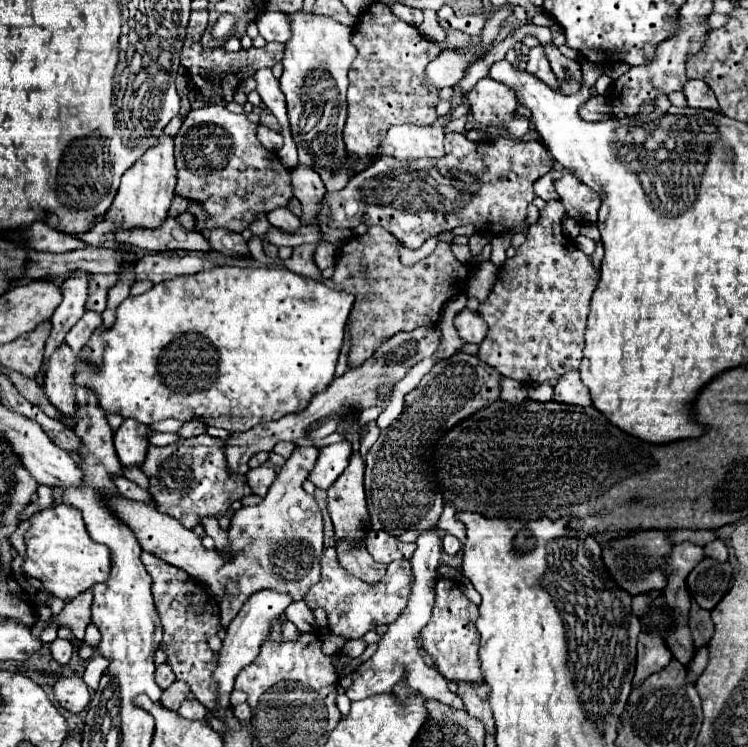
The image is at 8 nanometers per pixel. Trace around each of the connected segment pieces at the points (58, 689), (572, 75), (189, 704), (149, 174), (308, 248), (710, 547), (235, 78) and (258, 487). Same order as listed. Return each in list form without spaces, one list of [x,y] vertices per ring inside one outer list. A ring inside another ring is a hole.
[[[71,676],[71,678],[59,678],[53,686],[53,696],[55,700],[69,712],[79,714],[83,712],[83,708],[89,704],[89,688],[83,682],[83,678],[79,676]]]
[[[547,44],[545,56],[551,62],[551,68],[559,80],[563,94],[575,94],[581,88],[581,66],[577,60],[565,58],[555,44]]]
[[[185,700],[181,704],[181,708],[177,710],[177,714],[187,718],[187,720],[201,720],[201,718],[207,716],[207,708],[197,700]]]
[[[163,134],[159,138],[159,144],[153,146],[151,150],[147,150],[145,156],[141,158],[141,162],[137,162],[137,166],[129,168],[121,176],[121,186],[119,186],[117,198],[113,200],[113,206],[111,206],[109,214],[105,214],[105,224],[95,224],[93,230],[89,230],[85,234],[77,234],[77,238],[81,238],[83,242],[87,242],[91,246],[127,252],[117,240],[109,240],[105,236],[115,234],[119,228],[123,228],[123,230],[159,228],[165,222],[167,210],[169,210],[171,200],[175,196],[175,192],[173,192],[175,190],[175,180],[177,178],[175,178],[175,160],[173,160],[173,140]]]
[[[303,244],[303,246],[293,248],[291,258],[285,260],[285,268],[299,274],[299,276],[305,276],[305,278],[311,278],[311,280],[319,282],[321,272],[313,262],[313,250],[315,250],[315,244]]]
[[[713,540],[713,542],[709,542],[709,544],[705,546],[705,554],[707,554],[709,558],[719,560],[719,562],[725,562],[725,560],[727,560],[727,556],[729,556],[727,546],[725,546],[725,542],[723,542],[723,540]]]
[[[193,10],[191,12],[191,20],[189,20],[189,26],[187,26],[187,40],[185,40],[183,50],[181,50],[181,66],[189,72],[195,90],[203,96],[203,100],[207,104],[227,106],[229,102],[233,102],[233,94],[235,94],[237,84],[241,80],[251,78],[259,68],[269,68],[269,66],[283,60],[285,44],[271,42],[263,48],[249,48],[249,50],[241,48],[239,52],[227,52],[223,46],[221,48],[205,48],[201,44],[201,36],[207,28],[207,22],[209,22],[207,10]]]
[[[259,466],[259,468],[253,468],[247,472],[247,484],[249,488],[253,490],[253,494],[257,496],[265,496],[269,486],[273,484],[277,472],[275,468],[269,468],[269,466]]]

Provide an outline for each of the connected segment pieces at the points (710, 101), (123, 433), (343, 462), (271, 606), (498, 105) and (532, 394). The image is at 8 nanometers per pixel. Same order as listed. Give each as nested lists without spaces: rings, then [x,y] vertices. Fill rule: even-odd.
[[[689,80],[683,88],[685,96],[687,96],[687,102],[691,108],[701,108],[701,110],[713,110],[717,112],[719,110],[719,104],[715,100],[715,94],[713,90],[705,84],[705,82],[699,82],[699,80]]]
[[[123,420],[119,430],[113,434],[113,444],[123,466],[139,466],[145,460],[149,442],[149,428],[137,420]]]
[[[345,440],[321,448],[317,464],[309,474],[309,480],[315,484],[315,488],[327,490],[327,486],[331,486],[335,478],[345,470],[349,462],[349,454],[351,454],[351,446]]]
[[[261,590],[257,594],[253,594],[247,604],[241,608],[241,612],[235,616],[235,620],[229,624],[227,628],[227,638],[223,640],[223,648],[219,652],[219,666],[213,674],[215,682],[219,684],[219,706],[221,708],[227,708],[229,704],[229,696],[231,696],[231,690],[233,690],[233,682],[235,682],[235,676],[245,668],[249,666],[255,656],[259,654],[259,648],[261,644],[267,640],[269,636],[269,630],[271,630],[271,622],[281,616],[285,612],[285,608],[291,604],[291,596],[289,594],[277,594],[277,592],[271,592],[271,590]]]
[[[483,78],[469,94],[473,118],[483,126],[505,128],[511,138],[527,134],[525,126],[517,126],[517,96],[509,86],[497,80]]]
[[[537,384],[529,390],[529,398],[535,402],[549,402],[553,398],[553,388],[549,384]]]

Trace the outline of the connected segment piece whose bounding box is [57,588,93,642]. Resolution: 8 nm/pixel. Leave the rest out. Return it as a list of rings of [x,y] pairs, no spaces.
[[[93,588],[81,592],[77,598],[73,598],[63,612],[57,616],[59,626],[67,626],[73,630],[79,642],[83,642],[85,628],[91,622],[91,602],[93,602]]]

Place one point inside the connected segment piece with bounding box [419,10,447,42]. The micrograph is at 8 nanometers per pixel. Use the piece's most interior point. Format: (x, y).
(430, 29)

